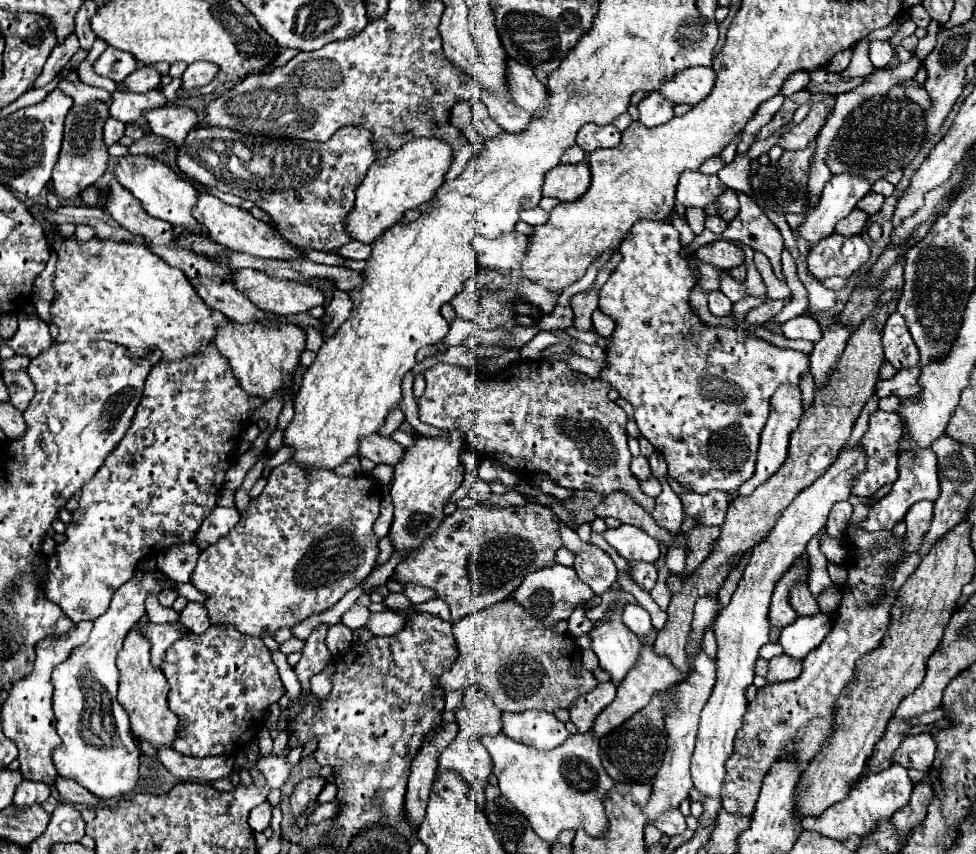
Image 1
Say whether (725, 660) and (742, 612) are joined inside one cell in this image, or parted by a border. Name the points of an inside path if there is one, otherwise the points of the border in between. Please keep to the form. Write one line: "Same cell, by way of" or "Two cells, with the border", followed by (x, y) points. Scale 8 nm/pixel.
Same cell, by way of (725, 656)

